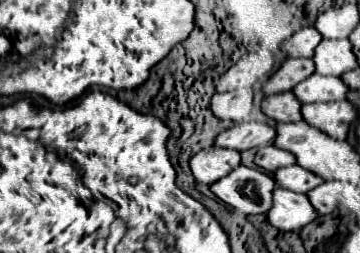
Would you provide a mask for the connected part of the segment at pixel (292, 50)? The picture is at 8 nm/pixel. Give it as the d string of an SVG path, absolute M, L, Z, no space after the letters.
M313 26L295 32L285 44L285 52L287 52L285 60L289 60L289 58L313 58L315 48L321 40L323 40L323 36Z

